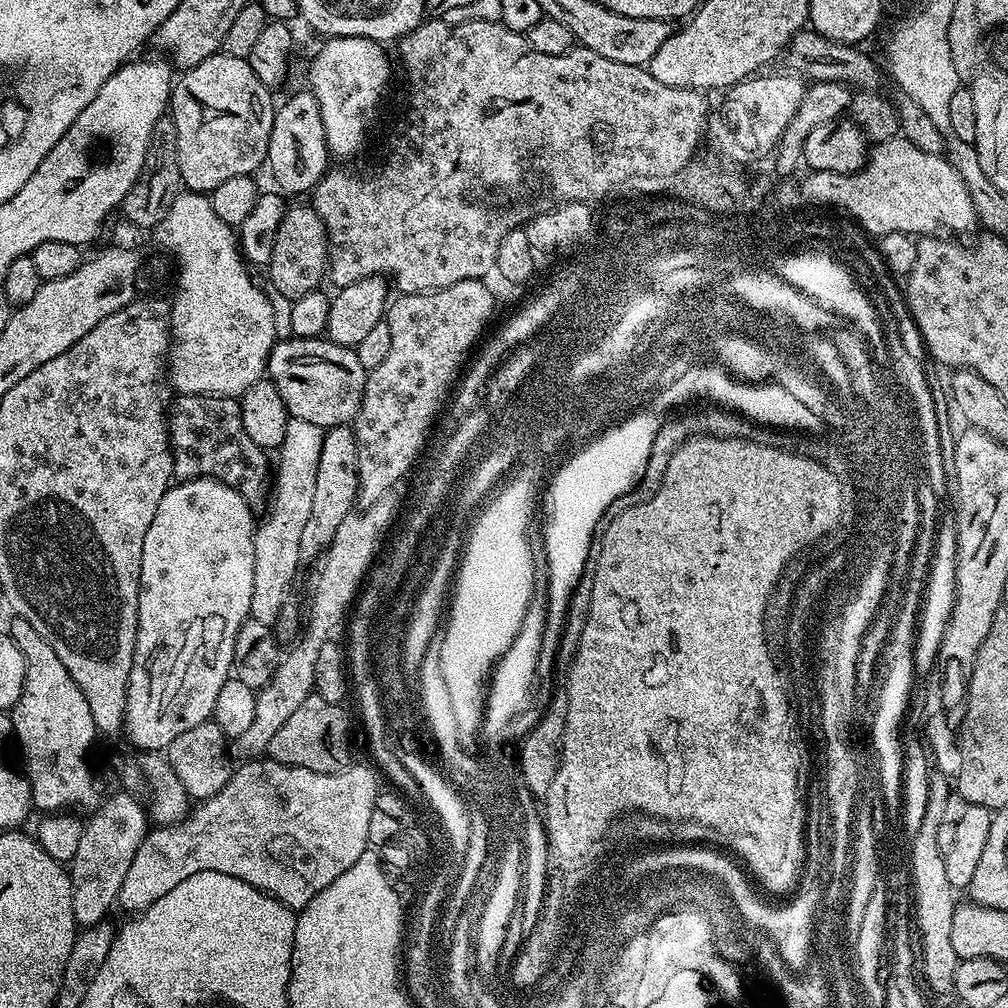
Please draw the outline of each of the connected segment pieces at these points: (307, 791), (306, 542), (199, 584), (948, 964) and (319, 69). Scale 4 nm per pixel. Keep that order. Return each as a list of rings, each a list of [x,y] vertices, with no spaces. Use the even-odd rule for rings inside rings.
[[[271,758],[249,759],[241,768],[237,767],[233,771],[232,777],[228,779],[226,786],[222,786],[222,790],[218,790],[218,794],[214,794],[208,800],[199,801],[179,824],[156,826],[144,835],[142,846],[138,846],[138,850],[134,850],[134,858],[130,862],[130,870],[126,870],[126,878],[122,878],[122,890],[118,890],[116,899],[118,908],[124,912],[132,912],[128,914],[144,912],[151,904],[158,902],[158,898],[162,898],[162,894],[170,894],[170,890],[174,890],[174,886],[178,886],[178,882],[186,882],[186,878],[206,870],[214,870],[218,874],[230,874],[242,882],[254,886],[259,892],[264,892],[268,896],[273,896],[275,900],[282,901],[287,908],[293,910],[305,908],[317,894],[326,890],[326,886],[330,886],[330,882],[334,882],[334,878],[338,878],[338,874],[350,870],[350,866],[354,866],[354,862],[358,862],[358,858],[362,858],[362,854],[369,851],[370,814],[374,814],[374,802],[378,795],[377,773],[372,768],[371,770],[349,766],[339,772],[315,772],[306,770],[302,766],[283,764]]]
[[[340,425],[325,431],[322,453],[318,462],[317,485],[314,488],[313,509],[309,521],[302,530],[299,543],[301,563],[323,555],[325,548],[331,544],[338,527],[348,515],[353,513],[359,499],[360,479],[358,478],[358,450],[355,431],[349,425]]]
[[[207,478],[173,483],[158,502],[158,514],[154,514],[154,522],[146,530],[146,542],[142,542],[136,645],[122,729],[133,749],[167,750],[178,734],[213,719],[218,694],[234,672],[235,638],[250,616],[250,598],[254,598],[254,538],[258,524],[252,521],[252,508],[238,490]]]
[[[933,775],[928,785],[928,801],[926,802],[926,818],[922,818],[922,826],[913,840],[913,850],[910,854],[912,863],[912,886],[915,896],[914,903],[914,932],[918,937],[918,967],[924,971],[928,984],[936,992],[951,993],[954,989],[954,970],[960,965],[961,959],[954,954],[954,910],[958,903],[958,892],[950,886],[946,874],[944,849],[938,846],[938,830],[946,822],[944,816],[948,812],[948,792],[950,796],[950,780],[944,776]]]
[[[334,36],[325,39],[323,43],[312,60],[310,91],[314,98],[318,98],[318,106],[322,106],[322,126],[326,126],[329,153],[333,157],[356,156],[368,140],[368,127],[375,122],[376,115],[380,112],[384,91],[392,80],[392,64],[384,53],[385,45],[379,40],[371,40],[365,36]]]

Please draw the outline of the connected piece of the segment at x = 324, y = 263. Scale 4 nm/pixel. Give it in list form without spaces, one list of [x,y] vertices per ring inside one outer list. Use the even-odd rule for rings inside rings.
[[[289,207],[282,218],[282,226],[278,226],[278,234],[274,238],[274,250],[270,250],[270,262],[266,266],[268,280],[272,283],[271,291],[285,296],[288,302],[302,298],[302,294],[310,294],[325,283],[328,271],[328,235],[322,218],[315,208]]]

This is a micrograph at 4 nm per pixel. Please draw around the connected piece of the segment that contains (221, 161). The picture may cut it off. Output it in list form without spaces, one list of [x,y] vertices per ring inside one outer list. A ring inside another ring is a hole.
[[[223,50],[187,69],[175,81],[170,119],[178,134],[178,166],[183,187],[211,194],[229,178],[251,176],[268,158],[270,130],[276,117],[273,93],[254,74],[247,59]]]

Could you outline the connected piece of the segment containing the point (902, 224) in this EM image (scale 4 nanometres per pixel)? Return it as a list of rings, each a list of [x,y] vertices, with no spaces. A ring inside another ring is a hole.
[[[903,136],[879,141],[871,149],[864,167],[856,172],[815,172],[808,190],[822,198],[822,206],[838,207],[835,209],[846,213],[867,235],[876,238],[896,232],[916,236],[947,232],[960,234],[956,232],[972,232],[978,228],[974,202],[970,200],[970,194],[966,194],[966,184],[950,161],[941,154],[926,154],[926,150],[918,149]]]

